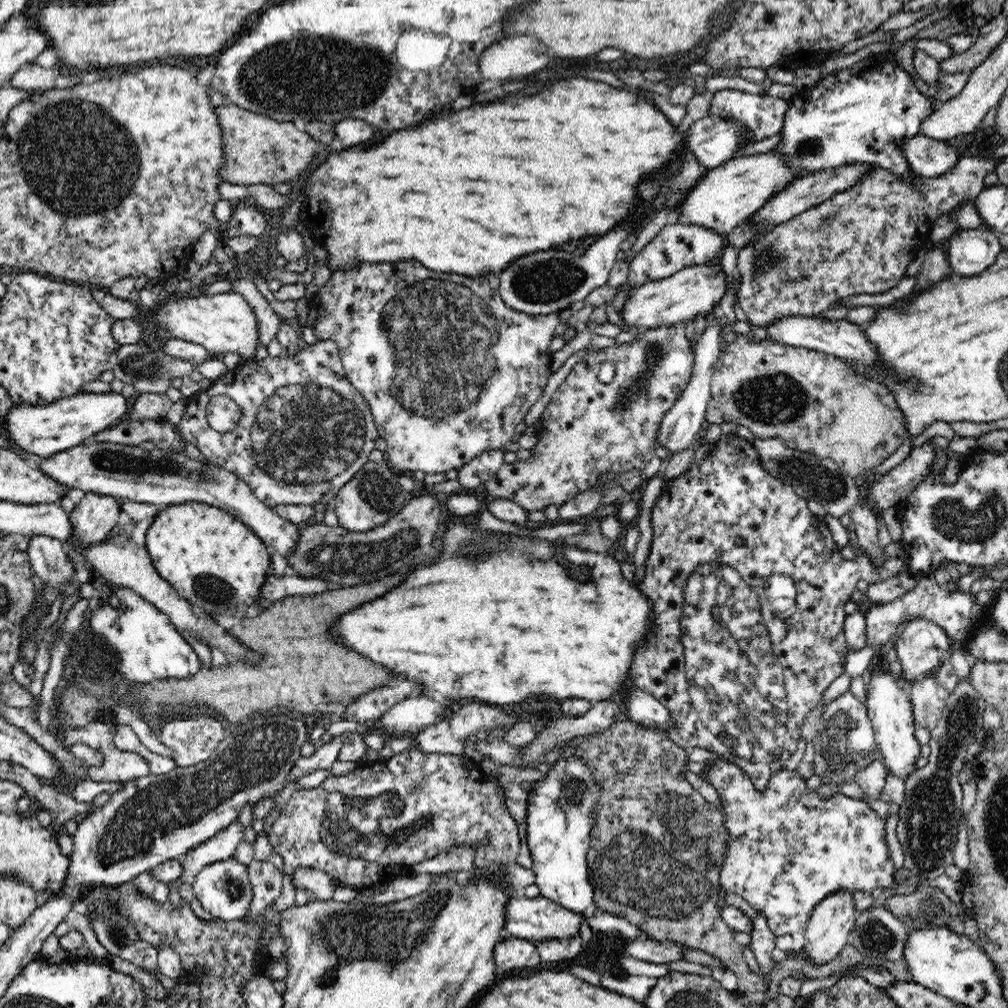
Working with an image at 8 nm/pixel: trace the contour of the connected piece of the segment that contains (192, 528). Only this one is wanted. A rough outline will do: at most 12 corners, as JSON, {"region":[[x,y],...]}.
{"region":[[159,509],[145,546],[195,608],[264,610],[269,548],[234,515]]}

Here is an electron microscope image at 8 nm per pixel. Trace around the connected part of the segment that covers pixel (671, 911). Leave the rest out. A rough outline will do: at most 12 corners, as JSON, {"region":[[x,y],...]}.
{"region":[[662,729],[574,742],[594,908],[766,987],[721,917],[724,813]]}

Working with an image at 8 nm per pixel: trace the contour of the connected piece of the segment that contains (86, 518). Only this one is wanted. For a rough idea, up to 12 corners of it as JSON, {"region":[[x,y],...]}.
{"region":[[86,492],[69,513],[65,546],[82,548],[105,540],[118,524],[122,500]]}

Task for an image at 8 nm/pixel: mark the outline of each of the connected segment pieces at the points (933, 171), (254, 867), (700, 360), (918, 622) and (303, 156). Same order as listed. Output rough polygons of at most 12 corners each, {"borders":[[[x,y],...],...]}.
{"borders":[[[920,132],[901,152],[915,174],[930,178],[962,157]],[[270,861],[247,865],[253,899],[245,920],[280,898],[284,874]],[[715,308],[693,347],[686,388],[660,423],[671,455],[697,443],[721,353]],[[928,619],[909,620],[895,641],[901,676],[932,676],[950,637]],[[229,103],[215,108],[223,182],[278,184],[308,170],[317,141]]]}

